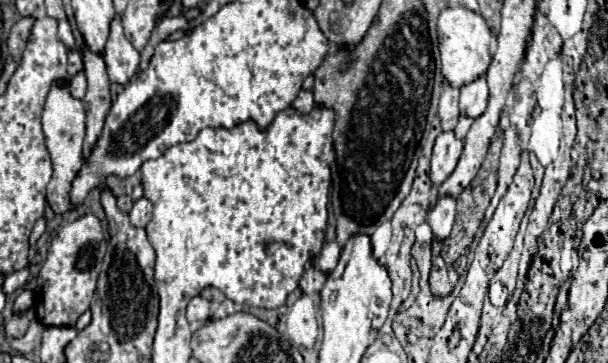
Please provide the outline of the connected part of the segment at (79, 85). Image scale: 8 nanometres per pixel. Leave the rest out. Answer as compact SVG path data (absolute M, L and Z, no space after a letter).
M78 72L78 74L70 80L68 88L70 88L70 94L72 94L74 98L82 100L84 94L86 94L86 78L84 78L84 72Z

